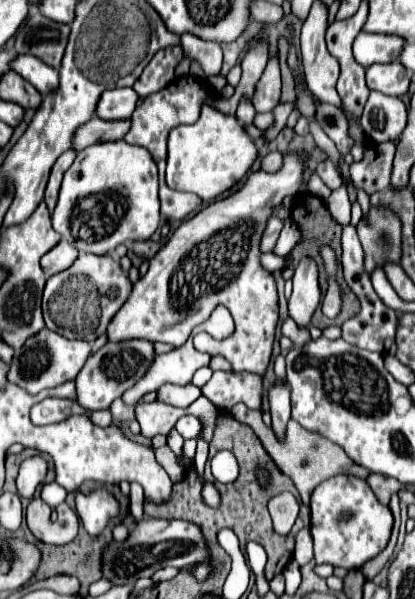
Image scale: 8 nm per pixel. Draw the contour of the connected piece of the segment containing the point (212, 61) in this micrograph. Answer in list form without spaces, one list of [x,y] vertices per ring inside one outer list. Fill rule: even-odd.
[[[183,34],[181,36],[181,46],[183,46],[183,60],[175,68],[175,76],[187,76],[189,74],[189,64],[193,60],[199,62],[203,72],[207,76],[217,76],[221,74],[221,64],[223,64],[223,50],[217,42],[205,42],[193,34]]]

